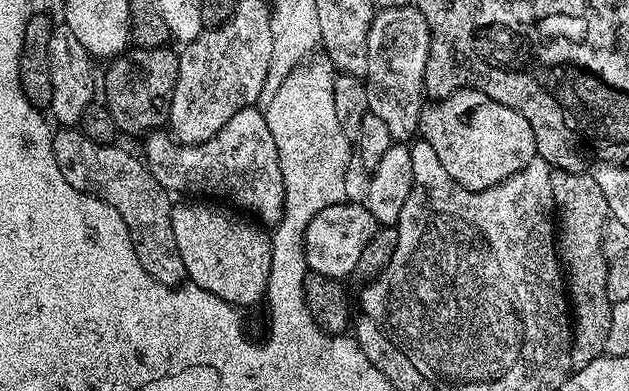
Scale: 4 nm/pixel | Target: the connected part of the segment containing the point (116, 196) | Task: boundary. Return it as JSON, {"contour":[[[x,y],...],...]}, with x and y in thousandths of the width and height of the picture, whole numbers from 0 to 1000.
{"contour":[[[105,322],[92,335],[84,340],[84,353],[86,402],[89,425],[95,425],[95,445],[102,445],[105,463],[121,486],[140,491],[188,540],[191,558],[197,558],[197,578],[203,578],[207,616],[216,639],[216,660],[223,660],[223,680],[229,680],[229,691],[242,701],[242,711],[248,711],[251,726],[288,729],[296,716],[296,693],[293,691],[293,660],[286,660],[286,639],[280,639],[280,598],[273,598],[272,494],[258,481],[254,465],[248,465],[237,427],[221,402],[219,412],[210,391],[199,389],[197,381],[181,368],[146,363],[118,322]]]}

